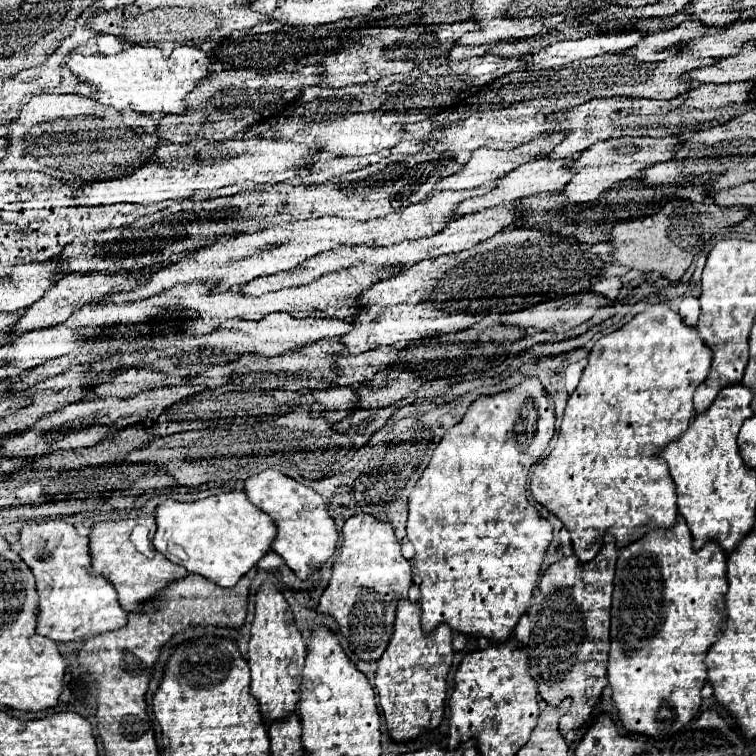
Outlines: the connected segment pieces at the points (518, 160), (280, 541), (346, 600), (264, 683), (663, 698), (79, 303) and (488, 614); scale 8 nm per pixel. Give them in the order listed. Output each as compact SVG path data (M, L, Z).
M553 133L553 135L543 135L543 137L537 137L525 145L519 145L517 149L509 149L509 151L499 151L499 149L491 149L491 147L479 147L473 151L471 159L457 171L453 173L453 177L441 177L441 181L437 181L437 185L433 187L435 191L445 191L445 189L473 189L473 187L479 187L479 185L485 185L497 177L503 177L505 173L509 173L511 169L527 163L527 161L533 161L537 157L543 157L547 153L553 151L553 147L563 139L561 133Z
M267 469L267 471L261 471L261 473L257 473L257 475L253 475L253 477L249 477L245 481L245 495L249 497L249 501L255 507L263 509L267 515L273 517L273 521L277 525L277 537L273 539L273 551L283 557L287 567L293 569L297 573L297 577L307 579L315 569L319 569L333 555L335 543L337 543L337 529L335 529L335 523L333 523L331 515L327 513L325 501L311 487L307 487L307 485L287 477L287 475L283 475L281 471Z
M357 513L343 525L343 545L339 557L333 563L333 575L327 589L321 595L319 611L337 619L339 629L349 629L349 617L353 617L353 605L361 601L361 593L373 593L381 605L397 605L401 597L407 597L413 583L411 565L401 553L401 543L395 537L393 525L381 517L369 513Z
M263 583L255 595L255 619L249 639L251 693L261 705L263 719L277 721L297 709L301 669L305 661L305 641L295 627L293 613L283 593L273 583Z
M677 515L673 527L649 529L641 539L619 549L611 607L613 631L607 679L613 689L619 719L627 731L663 739L681 731L685 723L699 713L701 687L707 679L705 653L719 639L723 627L721 621L725 619L725 561L727 555L717 541L709 541L701 549L693 549L693 537L681 515Z
M69 273L65 277L61 277L61 281L57 281L57 285L53 285L53 289L47 289L45 295L35 301L33 305L29 305L27 309L21 311L19 315L19 321L15 325L11 325L11 337L25 333L25 331L31 331L31 329L41 329L41 327L53 327L53 325L59 325L63 321L67 321L71 317L73 311L77 311L79 307L83 307L85 303L91 303L95 299L101 299L105 293L113 291L113 289L129 289L133 277L127 277L127 275L105 275L105 273L87 273L87 275L81 275L81 273Z
M523 375L523 381L519 385L513 385L507 391L477 397L465 411L463 419L457 425L453 425L437 443L429 465L425 467L423 475L419 477L417 485L413 487L413 491L409 495L409 519L407 519L407 539L415 545L415 559L417 559L415 569L421 579L421 583L419 583L419 587L421 587L421 627L425 629L425 633L433 631L439 623L447 623L451 629L461 631L461 633L483 635L491 641L507 641L507 637L511 637L511 633L515 629L517 619L529 609L531 593L537 585L545 549L549 547L549 543L553 539L553 535L551 535L553 527L547 519L541 517L541 513L535 509L535 505L527 499L527 477L529 477L531 465L545 457L549 439L553 437L553 431L555 431L555 407L551 403L551 399L547 397L541 381L537 381L535 375Z

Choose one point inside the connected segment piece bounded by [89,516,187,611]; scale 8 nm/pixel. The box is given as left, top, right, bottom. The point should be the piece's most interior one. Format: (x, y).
(121, 551)

